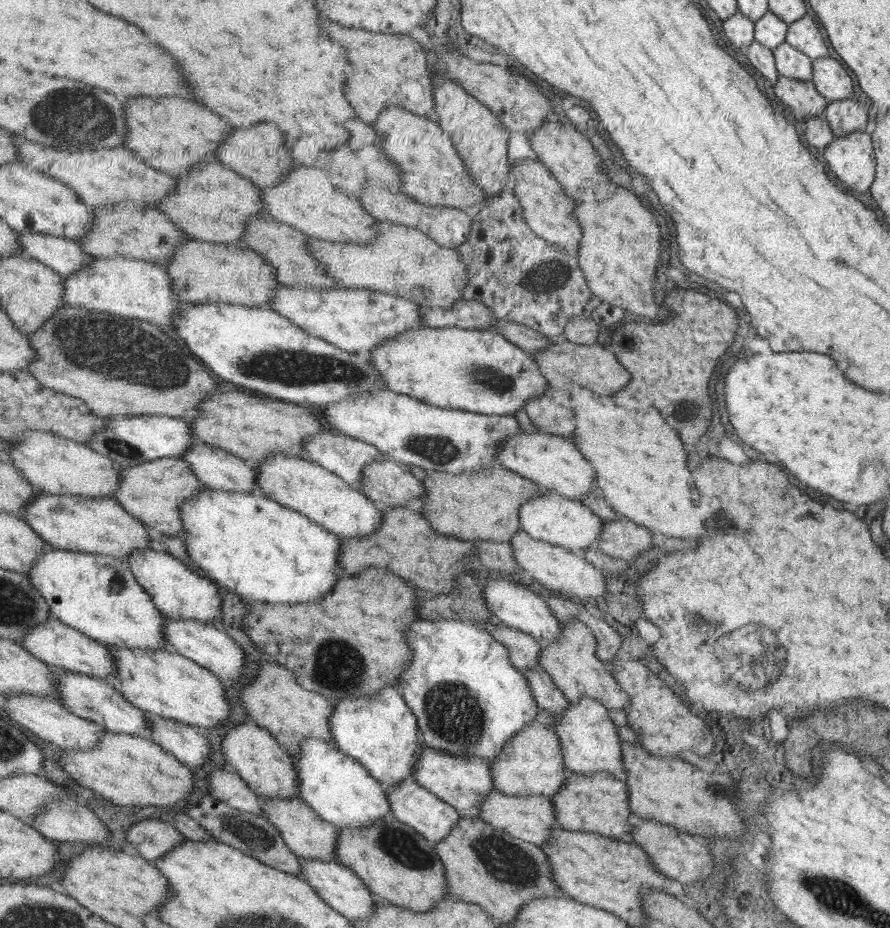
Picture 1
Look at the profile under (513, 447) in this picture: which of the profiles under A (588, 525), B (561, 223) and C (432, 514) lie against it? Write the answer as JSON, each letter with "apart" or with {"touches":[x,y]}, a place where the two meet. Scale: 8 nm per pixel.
{"A":{"touches":[561,495]},"B":"apart","C":{"touches":[521,475]}}

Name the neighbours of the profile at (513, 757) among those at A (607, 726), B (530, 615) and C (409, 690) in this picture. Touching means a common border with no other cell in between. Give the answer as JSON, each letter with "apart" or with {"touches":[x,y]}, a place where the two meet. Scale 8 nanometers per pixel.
{"A":{"touches":[558,741]},"B":"apart","C":{"touches":[509,739]}}

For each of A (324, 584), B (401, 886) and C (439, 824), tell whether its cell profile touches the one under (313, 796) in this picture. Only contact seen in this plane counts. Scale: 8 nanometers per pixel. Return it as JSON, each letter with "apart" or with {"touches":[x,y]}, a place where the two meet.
{"A":"apart","B":{"touches":[363,825]},"C":{"touches":[388,803]}}

